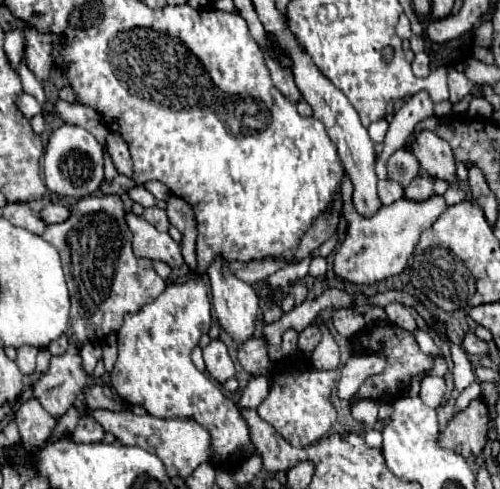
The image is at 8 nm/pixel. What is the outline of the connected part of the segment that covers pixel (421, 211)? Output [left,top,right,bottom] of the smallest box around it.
[333,177,447,285]

